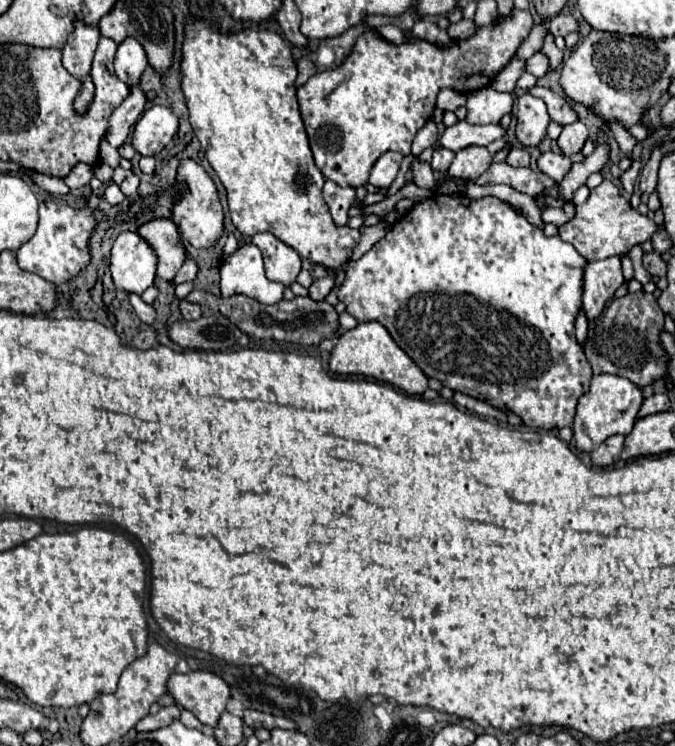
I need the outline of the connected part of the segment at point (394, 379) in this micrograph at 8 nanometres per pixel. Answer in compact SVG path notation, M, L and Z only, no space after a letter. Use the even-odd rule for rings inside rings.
M378 321L360 323L358 327L344 331L330 355L330 371L338 376L364 375L378 381L386 381L394 388L405 391L410 396L422 396L428 389L428 377L422 369L392 341L390 333Z

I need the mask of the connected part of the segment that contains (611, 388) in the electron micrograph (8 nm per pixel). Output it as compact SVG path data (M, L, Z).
M600 373L592 377L590 391L578 399L576 417L574 417L574 441L576 447L584 453L592 453L602 441L606 441L612 435L628 435L634 427L638 409L642 405L644 397L636 385L632 385L624 377L616 377L610 373Z

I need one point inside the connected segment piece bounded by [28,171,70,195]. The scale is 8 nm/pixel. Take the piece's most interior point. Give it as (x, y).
(55, 185)

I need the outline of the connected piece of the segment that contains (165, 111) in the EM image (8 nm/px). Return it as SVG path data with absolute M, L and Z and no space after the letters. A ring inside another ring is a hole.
M150 107L142 113L142 117L136 121L134 131L132 131L132 147L136 153L140 155L156 155L158 149L166 147L170 143L170 139L176 135L178 131L178 117L168 109L168 107Z

